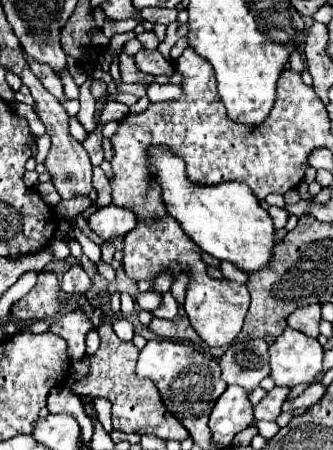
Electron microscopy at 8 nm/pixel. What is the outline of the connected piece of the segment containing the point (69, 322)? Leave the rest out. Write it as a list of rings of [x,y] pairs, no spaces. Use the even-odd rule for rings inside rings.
[[[71,311],[53,321],[51,333],[63,337],[69,347],[69,359],[79,361],[85,357],[85,333],[91,329],[91,321],[83,311]]]

